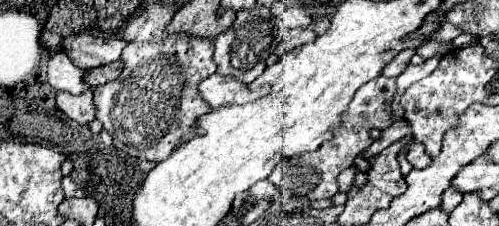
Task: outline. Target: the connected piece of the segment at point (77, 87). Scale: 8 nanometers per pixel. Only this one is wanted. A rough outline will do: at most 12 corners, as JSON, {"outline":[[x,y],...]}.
{"outline":[[63,52],[49,58],[47,82],[55,90],[81,94],[85,70]]}

